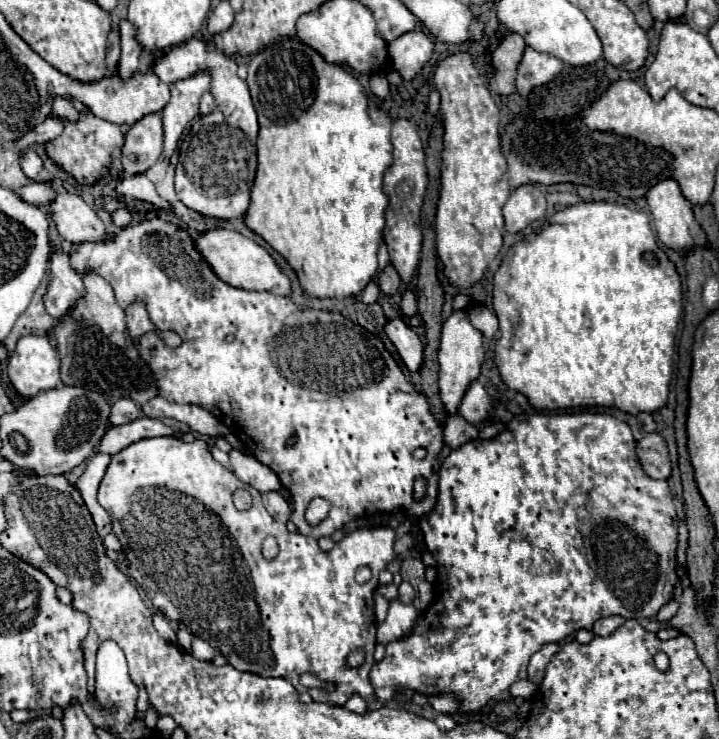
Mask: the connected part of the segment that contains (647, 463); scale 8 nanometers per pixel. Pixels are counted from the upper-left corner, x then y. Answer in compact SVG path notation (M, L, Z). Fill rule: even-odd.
M646 434L636 442L636 454L644 472L654 480L668 480L670 456L666 442L660 434Z

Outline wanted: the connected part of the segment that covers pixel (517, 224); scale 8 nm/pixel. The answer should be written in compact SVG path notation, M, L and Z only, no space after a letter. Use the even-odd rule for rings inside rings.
M524 184L514 190L508 202L502 208L504 228L510 234L516 234L536 222L546 212L546 196L536 184Z

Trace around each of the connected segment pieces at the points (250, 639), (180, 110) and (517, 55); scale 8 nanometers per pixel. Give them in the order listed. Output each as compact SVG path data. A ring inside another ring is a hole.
M172 436L144 438L114 454L106 476L102 478L98 502L112 518L112 534L122 544L130 576L144 588L154 608L174 622L184 622L192 634L202 636L220 650L234 668L266 678L282 676L298 692L308 692L314 702L342 706L356 692L366 702L376 700L368 678L374 664L376 616L374 606L368 604L364 596L374 592L380 570L394 558L392 528L354 530L330 552L322 552L312 536L292 534L286 530L286 524L274 520L262 506L260 492L250 488L250 484L242 484L228 468L216 462L208 450L208 442L196 440L186 444ZM240 486L252 494L252 508L246 512L236 510L232 504L232 494ZM266 536L278 540L280 552L274 560L266 560L260 554ZM360 566L370 566L372 570L372 580L368 584L358 584L354 580L354 572ZM354 648L366 652L366 664L362 664L362 668L346 668L346 656L350 656ZM306 672L320 680L334 682L336 690L324 692L320 688L304 688L300 676Z
M194 74L192 78L174 82L170 86L172 98L162 110L164 122L164 162L170 164L170 156L174 154L178 140L190 120L198 116L198 100L210 88L208 74Z
M506 34L496 50L492 52L492 66L494 66L494 76L490 78L490 90L500 94L500 96L510 96L514 94L514 78L516 78L516 68L522 60L526 44L518 34Z

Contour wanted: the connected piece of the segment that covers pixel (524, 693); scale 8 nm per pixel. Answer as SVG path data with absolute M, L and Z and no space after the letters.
M520 680L520 682L516 682L512 688L510 688L510 692L512 692L512 696L522 696L522 698L532 698L532 694L536 692L536 684L532 684L530 680Z

